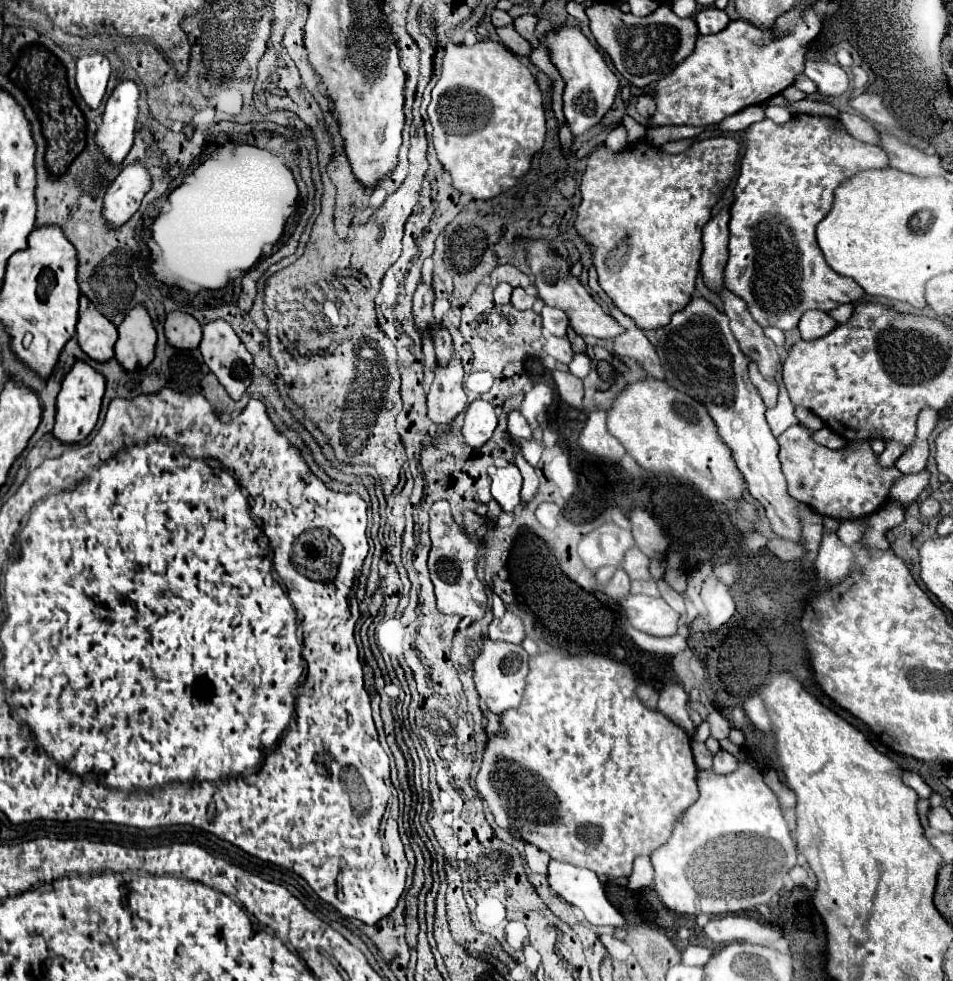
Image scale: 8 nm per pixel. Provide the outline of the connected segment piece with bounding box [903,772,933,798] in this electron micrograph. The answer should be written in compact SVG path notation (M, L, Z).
M905 772L903 782L905 782L907 786L911 786L911 788L919 794L919 798L929 798L929 796L933 794L933 790L931 790L915 772Z

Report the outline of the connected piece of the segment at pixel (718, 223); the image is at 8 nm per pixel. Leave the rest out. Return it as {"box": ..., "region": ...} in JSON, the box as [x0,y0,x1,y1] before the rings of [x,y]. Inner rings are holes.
{"box":[701,208,729,290],"region":[[[721,208],[705,226],[703,226],[703,256],[701,272],[705,284],[715,290],[723,282],[723,266],[727,264],[727,240],[729,240],[729,208]]]}

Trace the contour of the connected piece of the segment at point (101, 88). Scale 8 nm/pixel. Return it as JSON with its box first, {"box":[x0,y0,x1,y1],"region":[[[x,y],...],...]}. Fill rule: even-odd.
{"box":[77,54,111,108],"region":[[[83,54],[77,60],[77,88],[89,108],[99,108],[111,76],[111,66],[105,54]]]}

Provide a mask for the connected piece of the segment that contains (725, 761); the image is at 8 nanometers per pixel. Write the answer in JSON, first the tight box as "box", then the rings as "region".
{"box":[713,750,737,774],"region":[[[719,750],[713,758],[713,772],[715,774],[729,774],[731,770],[737,768],[737,758],[733,758],[729,752]]]}

